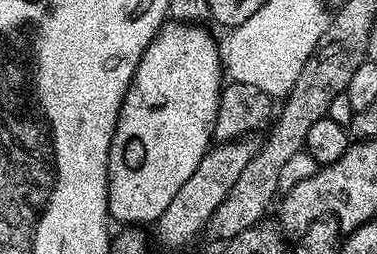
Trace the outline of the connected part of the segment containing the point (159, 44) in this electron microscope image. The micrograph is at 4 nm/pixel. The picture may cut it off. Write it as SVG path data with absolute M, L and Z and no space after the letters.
M165 21L164 25L154 36L154 40L150 40L146 52L142 52L142 60L138 60L138 68L134 72L130 88L122 100L122 108L118 112L118 124L116 125L116 131L110 144L110 152L108 153L108 212L113 223L155 223L156 219L162 216L162 212L166 212L166 208L170 205L170 200L174 200L174 195L178 193L178 188L182 188L182 184L186 184L186 180L190 180L194 168L198 168L198 160L202 160L204 153L213 145L215 114L218 112L218 100L222 89L222 81L220 82L220 74L222 78L222 50L218 42L212 39L211 32L204 29L208 28L200 24Z

